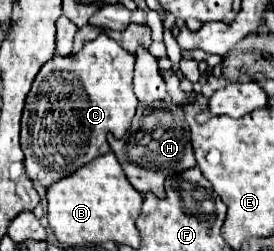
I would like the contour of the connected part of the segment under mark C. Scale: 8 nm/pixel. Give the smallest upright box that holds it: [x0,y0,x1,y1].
[20,33,138,189]

